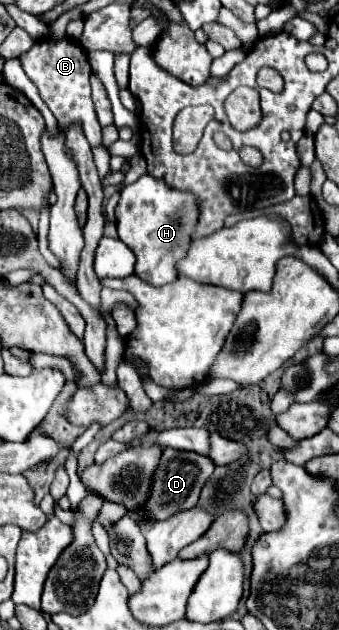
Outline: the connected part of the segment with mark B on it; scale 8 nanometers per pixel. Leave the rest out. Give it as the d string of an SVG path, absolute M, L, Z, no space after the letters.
M65 38L63 42L35 42L35 46L21 56L23 70L27 76L37 84L41 98L49 106L49 110L55 114L57 122L67 128L71 122L83 122L85 136L91 146L101 144L101 124L97 122L93 102L91 102L91 66L87 62L87 52L71 38Z

